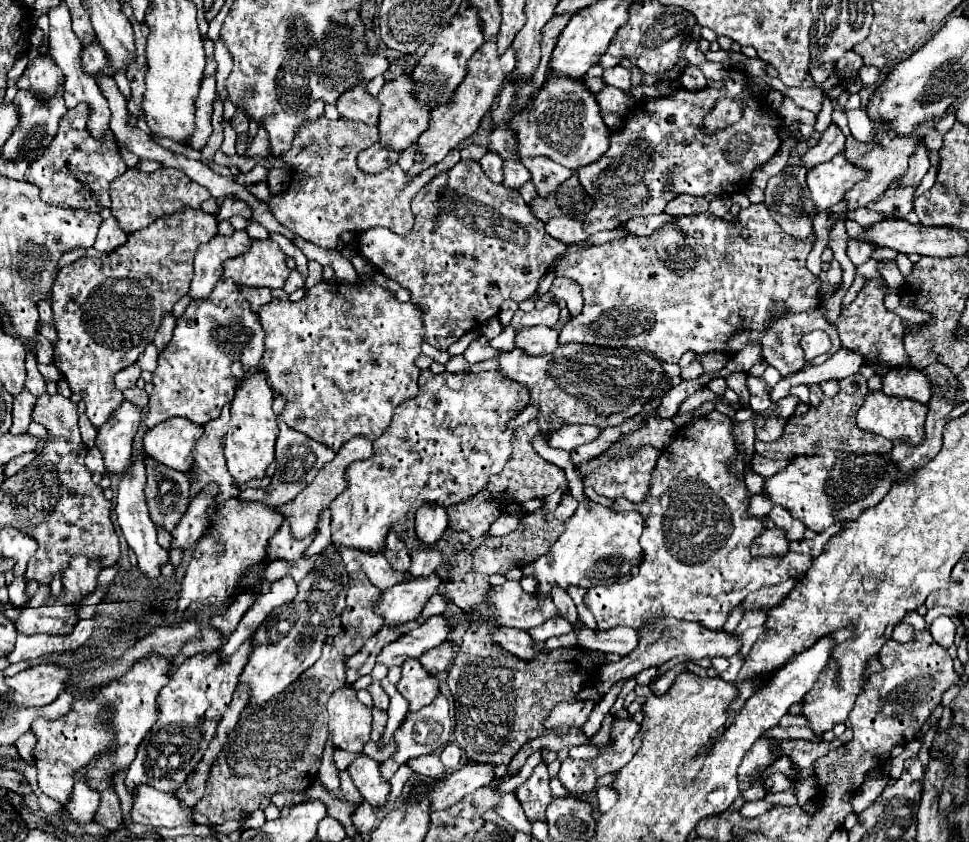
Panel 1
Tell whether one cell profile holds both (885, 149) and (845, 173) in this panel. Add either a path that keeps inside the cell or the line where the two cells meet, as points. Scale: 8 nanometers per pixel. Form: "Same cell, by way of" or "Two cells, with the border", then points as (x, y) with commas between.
Two cells, with the border (843, 153), (847, 163), (853, 164), (856, 168), (859, 168), (859, 171), (864, 173), (863, 180), (854, 184), (854, 187), (846, 192), (843, 199)

